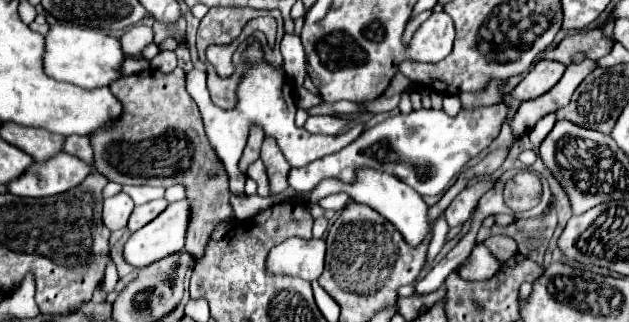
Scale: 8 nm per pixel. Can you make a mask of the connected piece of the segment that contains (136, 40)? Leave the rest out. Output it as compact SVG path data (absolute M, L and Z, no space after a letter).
M136 25L120 37L122 49L128 55L140 55L152 41L154 41L154 31L152 27L146 25Z

